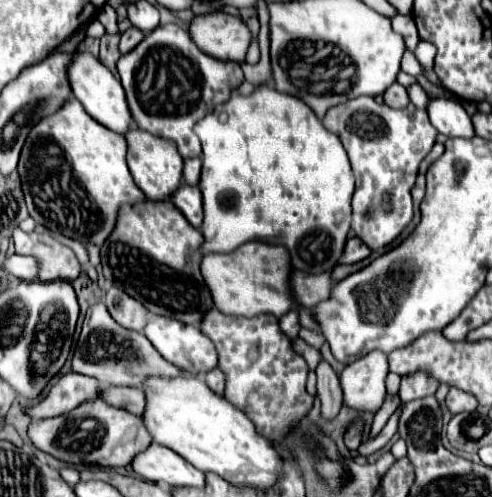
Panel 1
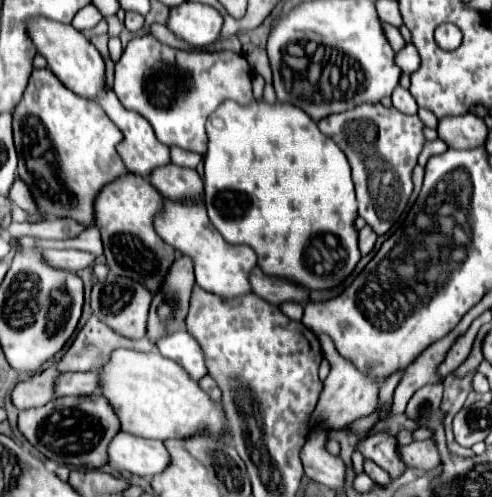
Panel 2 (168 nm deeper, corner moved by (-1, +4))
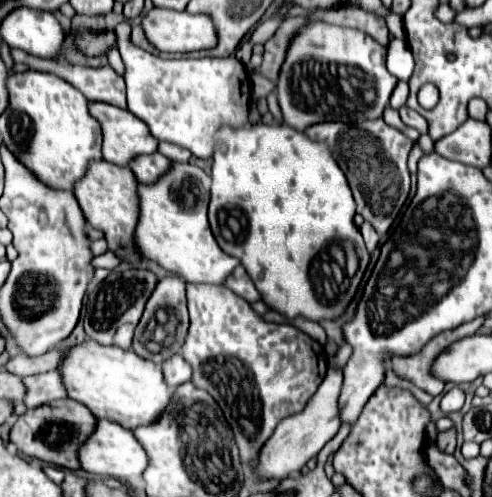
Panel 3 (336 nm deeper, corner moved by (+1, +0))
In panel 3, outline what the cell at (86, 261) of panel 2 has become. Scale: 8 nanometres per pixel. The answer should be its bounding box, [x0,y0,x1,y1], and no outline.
[92,252,120,270]

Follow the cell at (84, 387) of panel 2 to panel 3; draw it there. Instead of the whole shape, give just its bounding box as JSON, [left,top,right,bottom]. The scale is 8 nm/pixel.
[24,372,68,408]

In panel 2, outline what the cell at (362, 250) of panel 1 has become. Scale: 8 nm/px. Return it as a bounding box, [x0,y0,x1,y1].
[360,226,376,256]

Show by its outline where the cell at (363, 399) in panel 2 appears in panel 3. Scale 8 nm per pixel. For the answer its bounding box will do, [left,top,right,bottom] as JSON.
[256,368,343,478]

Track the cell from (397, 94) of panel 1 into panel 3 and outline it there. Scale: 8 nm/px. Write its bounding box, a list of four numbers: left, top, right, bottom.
[400,106,428,134]

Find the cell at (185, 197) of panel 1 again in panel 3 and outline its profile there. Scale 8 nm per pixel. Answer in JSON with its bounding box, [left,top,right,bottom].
[130,152,172,184]

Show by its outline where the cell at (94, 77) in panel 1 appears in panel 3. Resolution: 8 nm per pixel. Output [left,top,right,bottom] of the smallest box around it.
[2,8,66,60]

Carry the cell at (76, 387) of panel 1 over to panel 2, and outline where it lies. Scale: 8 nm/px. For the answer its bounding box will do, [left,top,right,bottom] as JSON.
[10,368,60,410]

